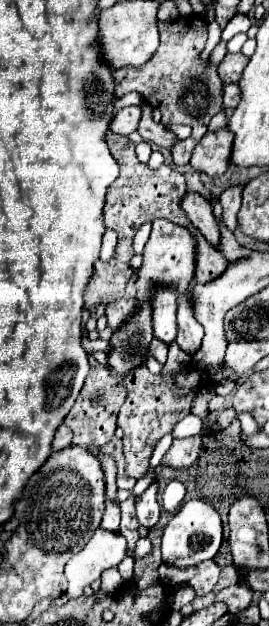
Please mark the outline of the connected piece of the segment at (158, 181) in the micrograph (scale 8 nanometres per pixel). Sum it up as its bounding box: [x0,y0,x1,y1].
[86,132,194,308]

